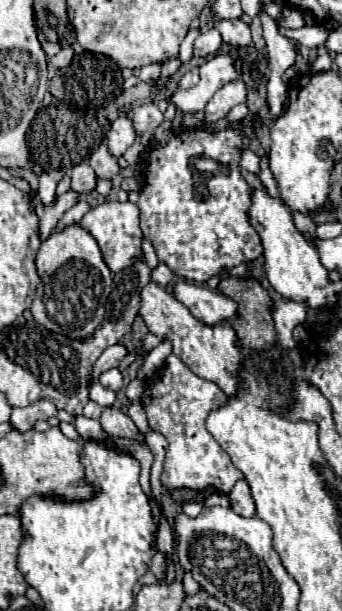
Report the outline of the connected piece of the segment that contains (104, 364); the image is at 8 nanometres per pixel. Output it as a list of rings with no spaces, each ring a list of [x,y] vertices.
[[[116,343],[116,345],[108,347],[108,349],[98,357],[98,361],[94,363],[90,381],[96,381],[96,379],[100,377],[100,373],[104,373],[104,371],[108,371],[108,369],[112,369],[112,367],[118,367],[118,363],[124,359],[126,353],[128,353],[128,351],[126,351],[126,347],[124,347],[122,343]]]

